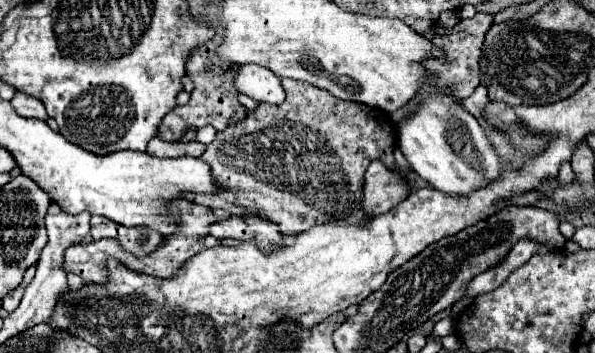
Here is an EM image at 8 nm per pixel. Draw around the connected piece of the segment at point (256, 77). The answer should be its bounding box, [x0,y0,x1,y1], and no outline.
[233,64,285,104]

